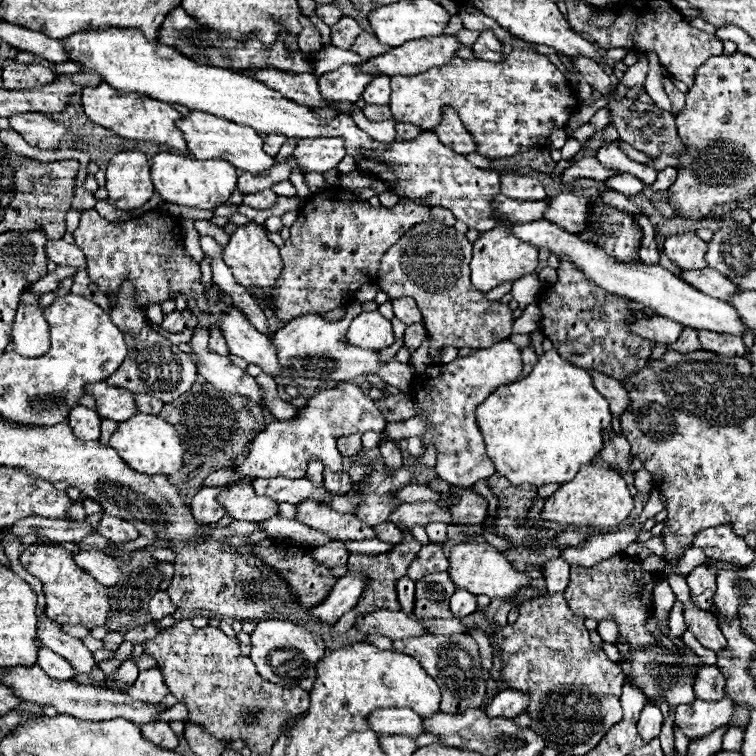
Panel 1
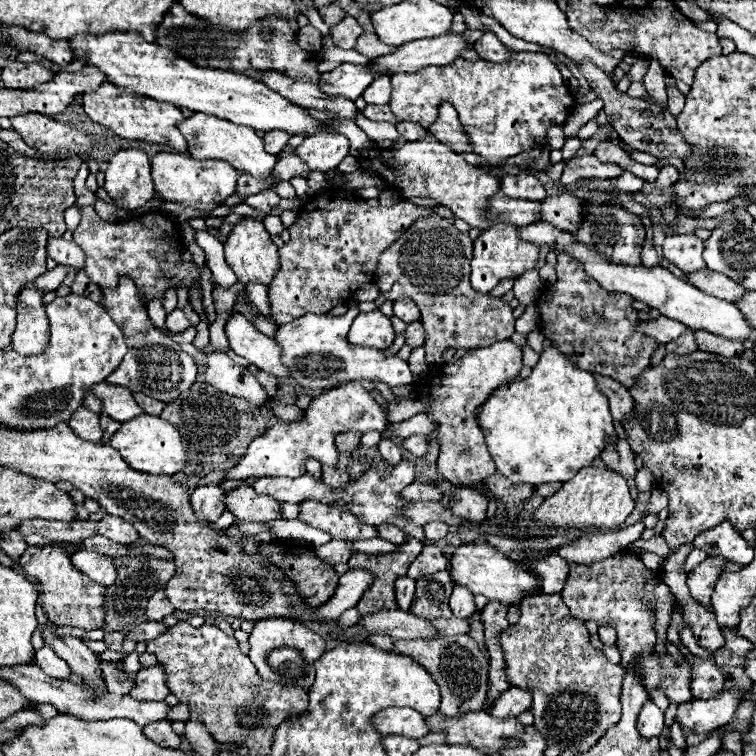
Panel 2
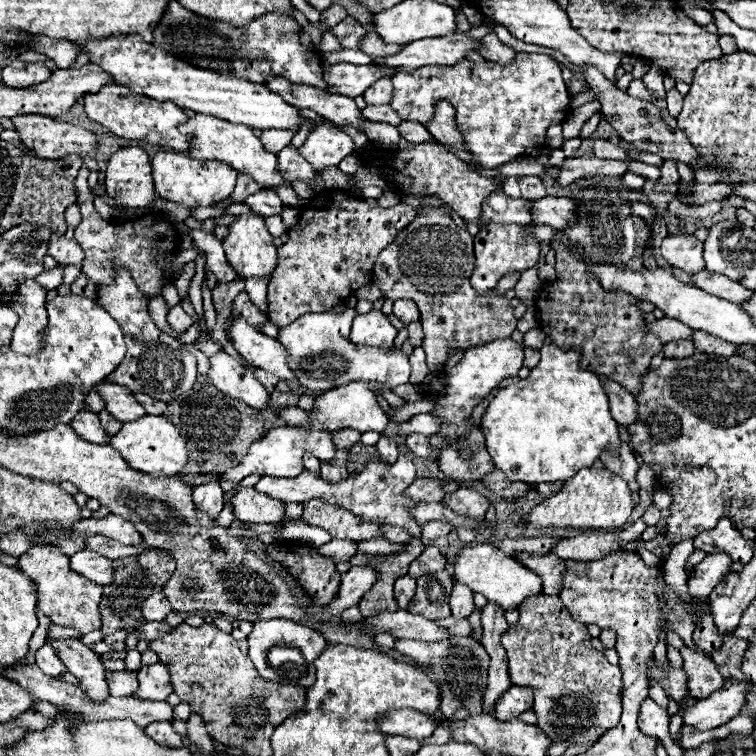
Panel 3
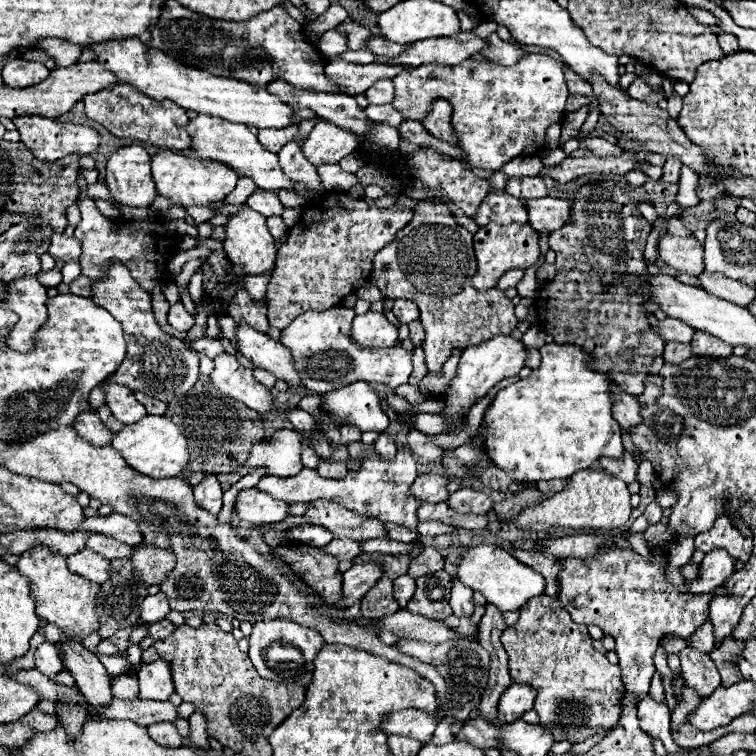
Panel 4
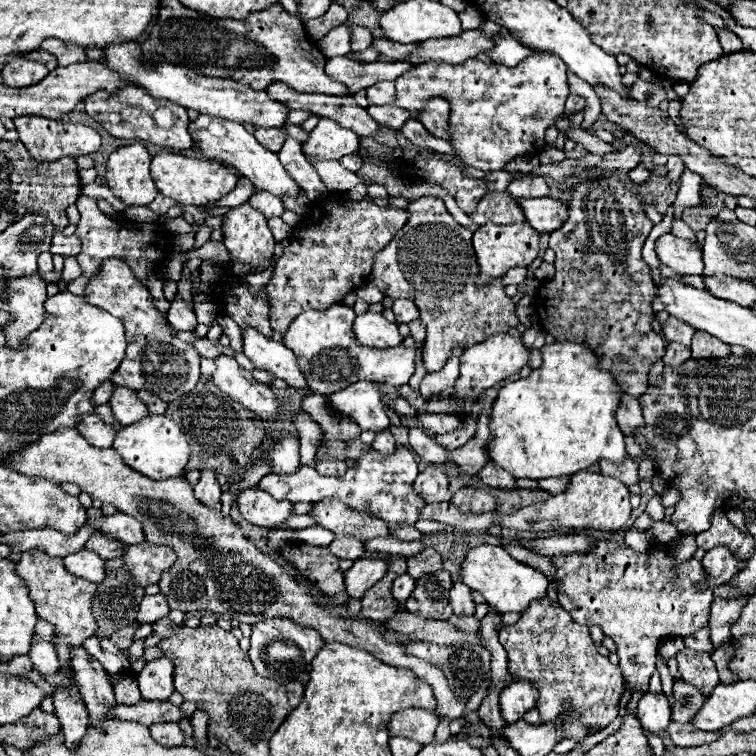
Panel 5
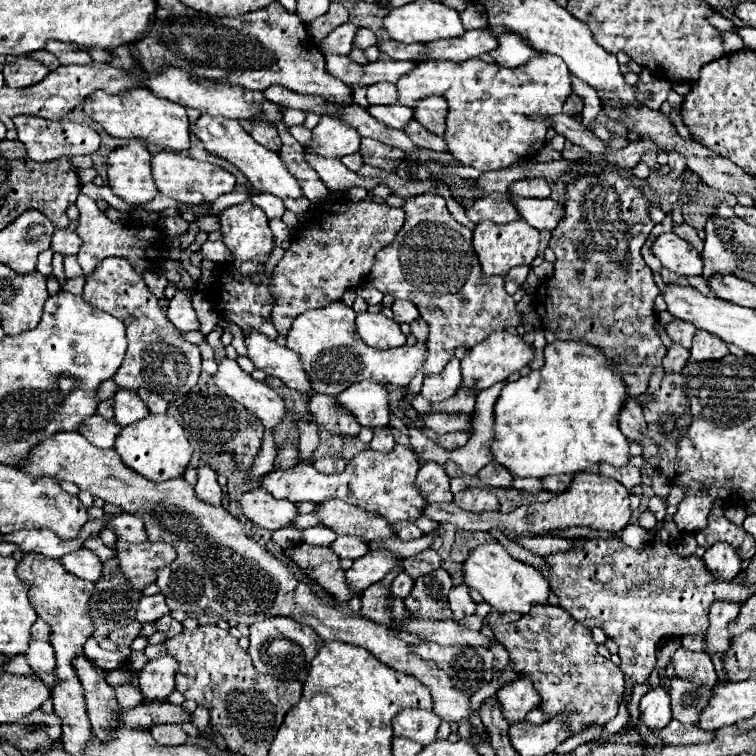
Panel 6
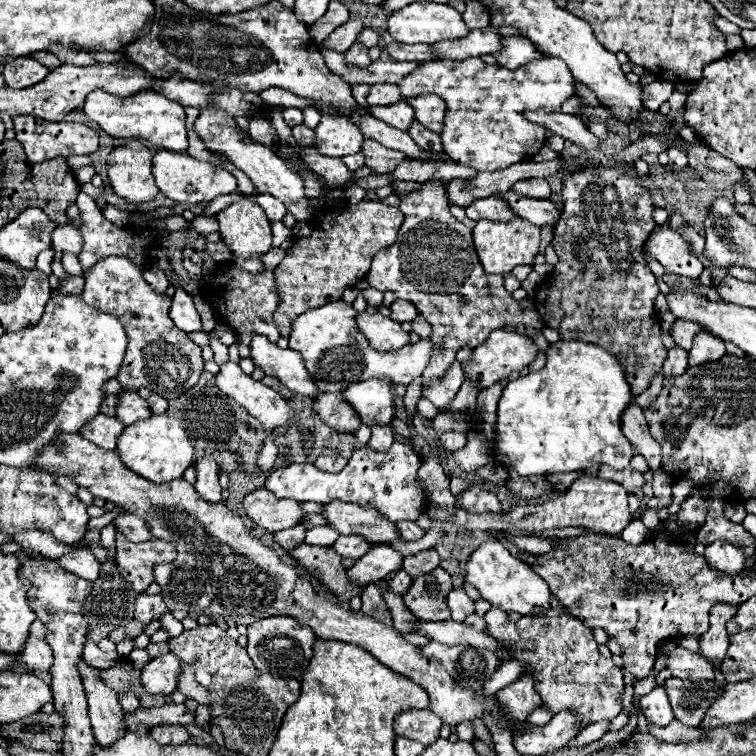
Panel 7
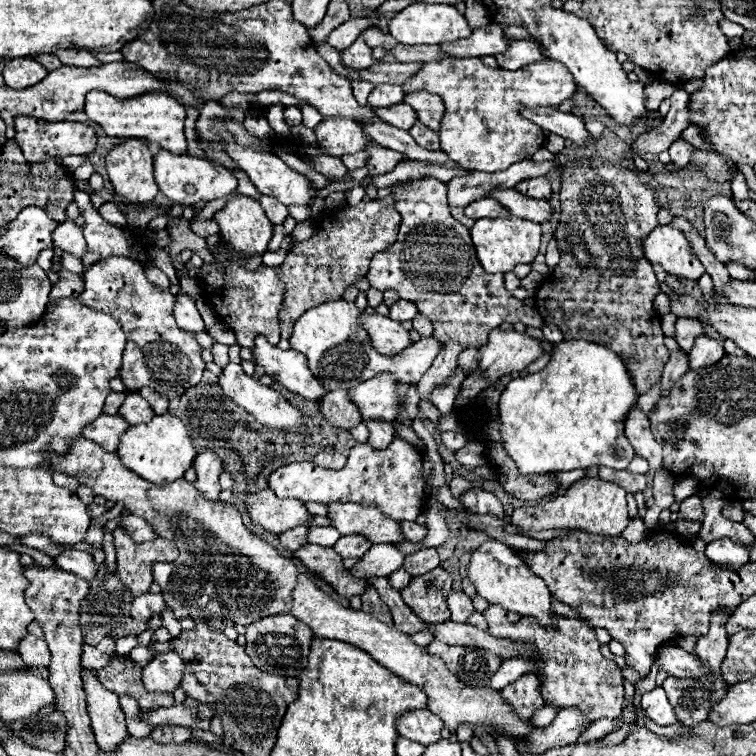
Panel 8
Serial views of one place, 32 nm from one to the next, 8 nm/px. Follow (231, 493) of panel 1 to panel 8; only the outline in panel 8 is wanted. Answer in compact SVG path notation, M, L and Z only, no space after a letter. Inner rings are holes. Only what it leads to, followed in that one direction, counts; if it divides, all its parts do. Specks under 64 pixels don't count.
M260 490L246 496L244 508L250 518L256 520L256 524L272 534L280 534L312 522L312 514L308 514L300 500L280 500L272 490Z

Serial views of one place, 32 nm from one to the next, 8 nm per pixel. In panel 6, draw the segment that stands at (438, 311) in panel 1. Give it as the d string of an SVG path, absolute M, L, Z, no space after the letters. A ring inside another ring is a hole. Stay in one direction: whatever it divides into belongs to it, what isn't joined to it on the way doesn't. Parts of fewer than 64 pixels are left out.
M422 194L408 198L406 204L402 206L406 212L406 222L402 230L396 234L396 240L388 244L384 250L380 250L374 258L374 266L368 274L368 284L378 288L384 294L392 294L394 298L410 300L418 306L420 318L428 324L428 356L424 360L424 374L440 374L444 366L450 362L454 356L452 350L456 348L472 348L474 344L484 342L492 332L506 330L510 326L518 326L522 318L516 312L516 302L512 296L506 294L504 290L504 278L502 276L492 276L492 278L482 278L482 270L476 258L476 252L472 252L472 230L458 224L448 208L442 196L436 194Z

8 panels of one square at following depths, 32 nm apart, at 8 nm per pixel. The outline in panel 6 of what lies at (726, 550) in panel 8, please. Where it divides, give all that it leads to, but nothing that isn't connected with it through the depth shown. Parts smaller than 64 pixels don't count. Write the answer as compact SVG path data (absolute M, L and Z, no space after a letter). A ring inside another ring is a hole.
M714 544L704 554L704 566L712 568L716 580L730 580L742 570L742 560L734 548L728 544Z

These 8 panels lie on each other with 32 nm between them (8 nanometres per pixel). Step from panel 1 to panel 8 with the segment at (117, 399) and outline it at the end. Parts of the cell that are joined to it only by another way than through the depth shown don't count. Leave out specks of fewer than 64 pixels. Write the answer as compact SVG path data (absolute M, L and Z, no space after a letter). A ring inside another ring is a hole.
M132 392L130 396L124 398L118 416L122 416L128 424L140 424L140 422L148 422L154 416L154 412L142 396L136 396L136 392Z

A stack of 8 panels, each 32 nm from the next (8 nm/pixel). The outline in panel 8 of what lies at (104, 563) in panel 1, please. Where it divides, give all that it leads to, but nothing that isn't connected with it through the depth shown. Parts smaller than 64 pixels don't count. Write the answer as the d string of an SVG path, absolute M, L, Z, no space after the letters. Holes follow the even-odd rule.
M66 550L60 556L56 556L54 562L64 572L72 572L84 580L92 580L98 572L98 564L94 562L92 554L82 552L82 550Z

